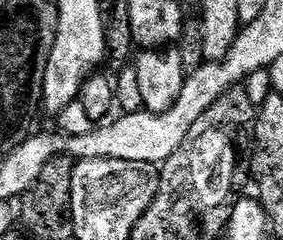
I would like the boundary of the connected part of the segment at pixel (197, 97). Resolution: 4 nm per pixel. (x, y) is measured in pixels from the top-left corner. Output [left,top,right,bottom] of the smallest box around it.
[66,61,232,166]

